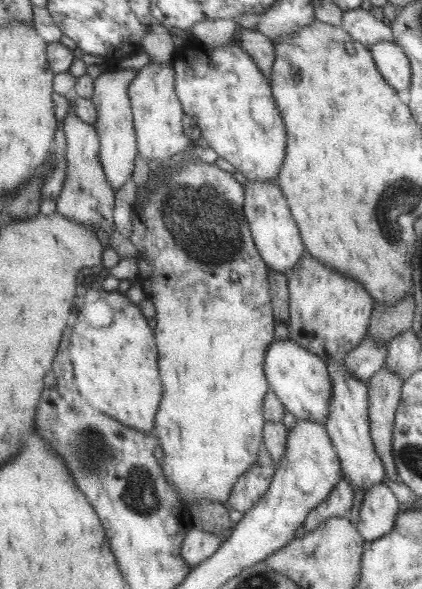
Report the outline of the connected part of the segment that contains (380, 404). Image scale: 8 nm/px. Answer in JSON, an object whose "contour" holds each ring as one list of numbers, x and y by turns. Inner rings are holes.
{"contour":[[381,367,367,381,367,416,369,434,385,471,385,476,398,481,396,468,391,454,391,433,393,417,400,403,402,380]]}

